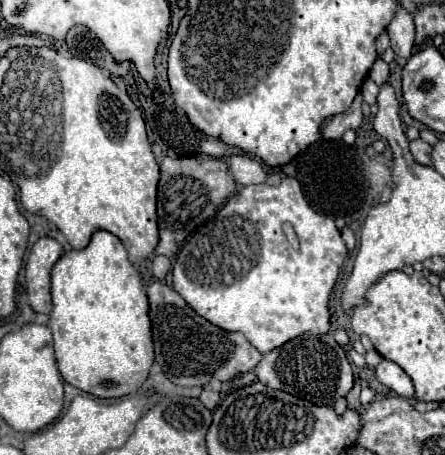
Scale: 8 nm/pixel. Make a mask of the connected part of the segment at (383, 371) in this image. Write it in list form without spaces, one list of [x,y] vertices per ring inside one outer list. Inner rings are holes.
[[[381,360],[375,368],[375,374],[377,374],[377,380],[381,384],[385,384],[387,388],[391,388],[393,392],[397,392],[399,396],[403,398],[413,398],[415,390],[413,390],[413,384],[411,384],[411,378],[403,372],[401,366],[397,366],[395,362],[391,360]]]

